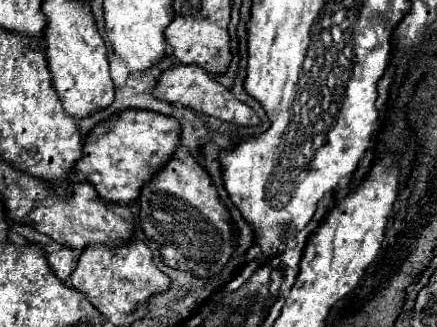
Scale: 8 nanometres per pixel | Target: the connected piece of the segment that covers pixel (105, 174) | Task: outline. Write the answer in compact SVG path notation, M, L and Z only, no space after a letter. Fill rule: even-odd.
M124 110L120 118L98 124L84 142L84 154L74 170L94 184L100 198L114 204L136 202L150 178L166 166L180 146L180 120L150 110Z

